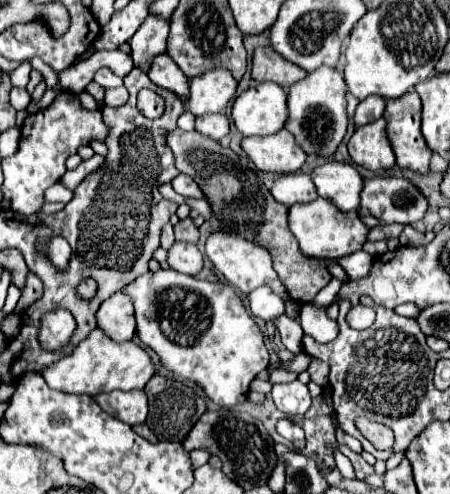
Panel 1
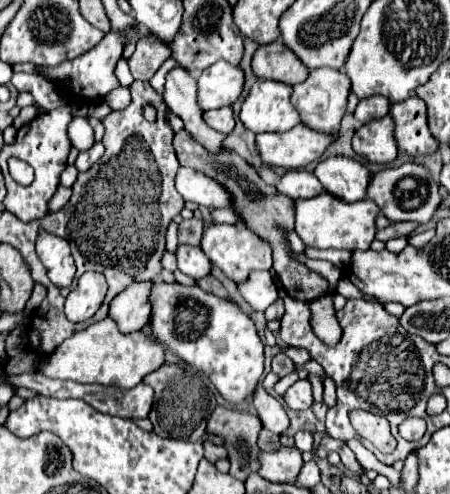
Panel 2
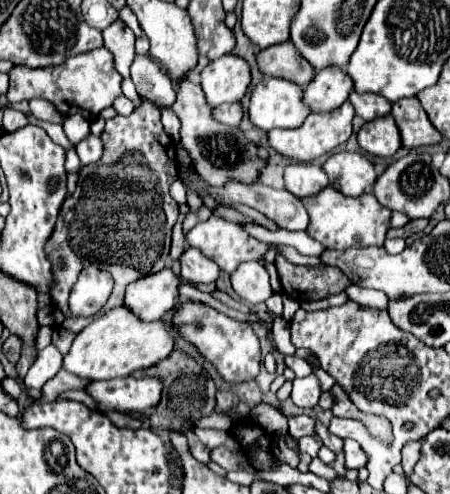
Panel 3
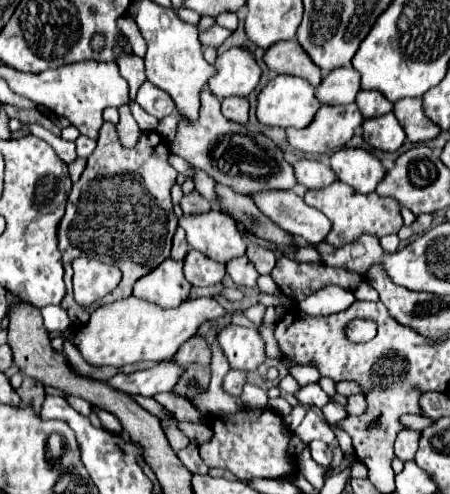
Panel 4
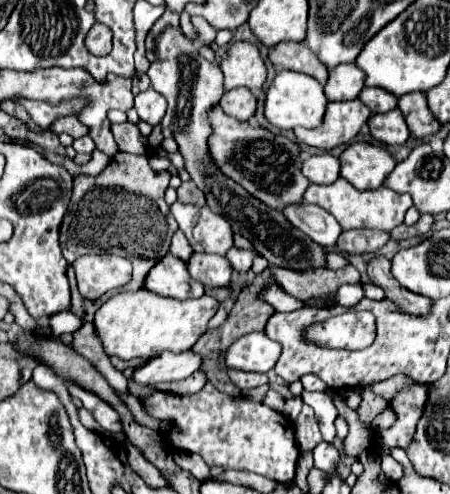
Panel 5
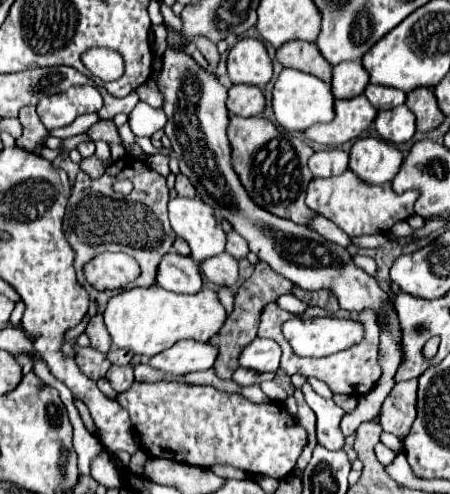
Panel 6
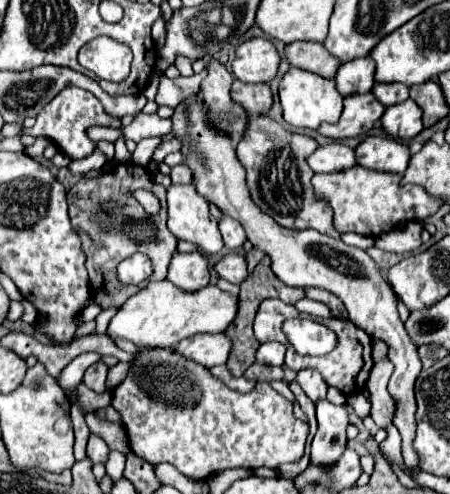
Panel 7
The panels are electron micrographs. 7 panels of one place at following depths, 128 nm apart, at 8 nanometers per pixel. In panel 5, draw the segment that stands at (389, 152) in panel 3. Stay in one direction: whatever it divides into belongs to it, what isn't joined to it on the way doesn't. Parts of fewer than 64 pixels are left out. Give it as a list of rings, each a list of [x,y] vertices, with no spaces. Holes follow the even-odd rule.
[[[398,108],[390,110],[386,114],[370,116],[368,128],[370,128],[370,134],[372,134],[374,140],[378,140],[382,144],[388,144],[388,146],[404,144],[410,136],[410,132],[406,128],[406,122],[404,122],[404,116]]]

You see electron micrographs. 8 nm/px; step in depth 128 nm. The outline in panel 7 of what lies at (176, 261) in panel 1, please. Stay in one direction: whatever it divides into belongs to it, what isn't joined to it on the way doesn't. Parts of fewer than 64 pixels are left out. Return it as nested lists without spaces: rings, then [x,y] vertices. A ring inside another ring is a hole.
[[[230,252],[222,260],[218,260],[214,264],[214,270],[218,272],[220,278],[224,278],[224,280],[228,280],[232,284],[242,284],[244,278],[248,276],[246,274],[246,260],[236,252]]]

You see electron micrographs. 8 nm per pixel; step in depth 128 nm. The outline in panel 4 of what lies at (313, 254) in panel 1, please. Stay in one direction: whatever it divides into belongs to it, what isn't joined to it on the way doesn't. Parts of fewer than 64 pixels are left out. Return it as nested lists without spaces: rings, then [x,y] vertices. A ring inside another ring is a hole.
[[[336,180],[328,188],[306,192],[304,202],[328,216],[332,222],[332,230],[328,232],[326,240],[332,246],[346,246],[354,240],[358,240],[362,234],[372,234],[376,238],[382,238],[386,234],[396,234],[402,228],[402,216],[400,216],[400,204],[390,198],[380,198],[376,192],[372,194],[360,194],[352,188],[348,188],[344,182]]]

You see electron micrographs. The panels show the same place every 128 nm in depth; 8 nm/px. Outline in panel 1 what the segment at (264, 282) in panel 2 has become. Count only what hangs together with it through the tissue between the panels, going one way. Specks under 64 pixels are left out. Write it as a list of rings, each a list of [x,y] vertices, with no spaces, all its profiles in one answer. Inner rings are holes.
[[[256,288],[256,292],[248,294],[248,300],[252,314],[264,322],[272,322],[284,314],[284,300],[270,288]]]

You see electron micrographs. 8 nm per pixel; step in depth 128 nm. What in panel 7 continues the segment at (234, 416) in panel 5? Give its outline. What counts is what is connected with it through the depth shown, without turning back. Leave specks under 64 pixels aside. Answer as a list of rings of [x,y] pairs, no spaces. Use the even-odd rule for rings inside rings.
[[[142,350],[130,364],[126,380],[114,390],[112,406],[124,416],[124,428],[134,454],[150,464],[170,462],[188,478],[208,478],[226,468],[254,470],[266,466],[278,470],[282,464],[302,458],[308,438],[308,424],[292,414],[292,402],[272,390],[268,382],[258,382],[252,392],[240,394],[212,378],[200,364],[172,356],[172,350]]]

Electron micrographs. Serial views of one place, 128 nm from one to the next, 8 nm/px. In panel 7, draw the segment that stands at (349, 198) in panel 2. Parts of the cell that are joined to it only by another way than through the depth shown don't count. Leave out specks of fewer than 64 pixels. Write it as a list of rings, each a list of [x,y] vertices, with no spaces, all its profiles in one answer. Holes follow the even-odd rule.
[[[368,136],[356,146],[356,164],[368,170],[404,174],[408,160],[408,146],[394,138]]]

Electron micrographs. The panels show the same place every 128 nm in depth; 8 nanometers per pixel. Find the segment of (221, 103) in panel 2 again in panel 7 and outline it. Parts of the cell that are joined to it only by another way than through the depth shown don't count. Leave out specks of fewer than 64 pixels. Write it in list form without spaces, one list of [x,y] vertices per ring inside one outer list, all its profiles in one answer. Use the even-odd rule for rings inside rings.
[[[250,38],[236,48],[232,72],[242,82],[270,82],[278,72],[278,64],[280,56],[270,40]]]

